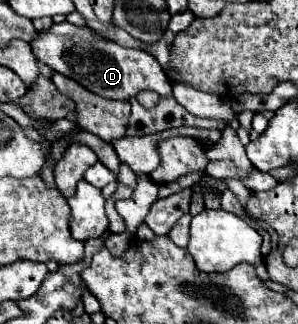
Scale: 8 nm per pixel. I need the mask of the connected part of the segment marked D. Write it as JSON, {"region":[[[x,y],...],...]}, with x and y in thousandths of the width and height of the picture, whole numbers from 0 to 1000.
{"region":[[[228,65],[201,77],[174,77],[154,96],[128,96],[101,127],[107,164],[128,188],[154,194],[181,219],[262,250],[295,281],[356,299],[356,306],[436,306],[456,287],[497,275],[530,287],[537,299],[577,293],[577,256],[544,219],[537,194],[477,151],[423,151],[403,145],[336,108],[322,108],[295,83],[255,83]]]}

